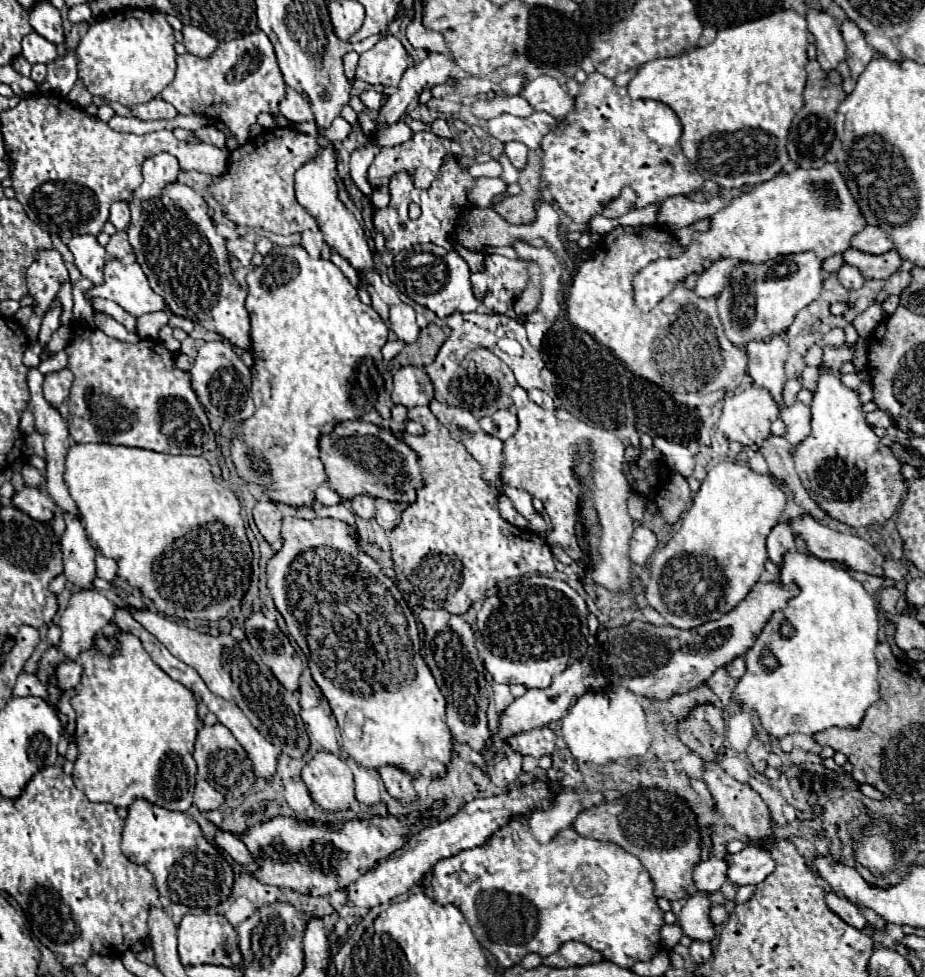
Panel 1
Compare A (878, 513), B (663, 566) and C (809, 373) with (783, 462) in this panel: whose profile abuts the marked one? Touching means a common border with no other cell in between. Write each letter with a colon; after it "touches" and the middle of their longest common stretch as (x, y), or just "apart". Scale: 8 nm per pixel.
A: touches (804, 485)
B: touches (778, 479)
C: apart

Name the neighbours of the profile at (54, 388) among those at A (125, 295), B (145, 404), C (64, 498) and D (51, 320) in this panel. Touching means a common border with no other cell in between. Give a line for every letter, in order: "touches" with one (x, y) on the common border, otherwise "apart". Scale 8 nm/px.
A: apart
B: touches (71, 382)
C: touches (43, 395)
D: apart

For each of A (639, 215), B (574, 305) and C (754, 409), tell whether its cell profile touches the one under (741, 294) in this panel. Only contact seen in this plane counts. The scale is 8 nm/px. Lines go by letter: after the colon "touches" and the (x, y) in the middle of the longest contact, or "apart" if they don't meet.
A: apart
B: touches (724, 327)
C: apart

